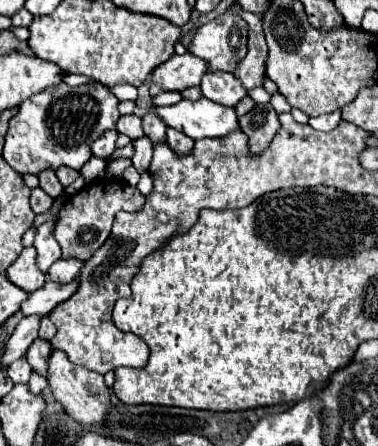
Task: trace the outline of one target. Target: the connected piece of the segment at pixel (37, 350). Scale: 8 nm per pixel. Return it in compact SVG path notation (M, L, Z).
M35 338L33 344L29 346L27 354L25 354L27 362L31 364L31 368L33 368L35 372L43 374L43 376L45 376L45 368L47 368L47 360L49 360L49 348L51 348L49 342L45 342L45 340L41 340L41 338Z

